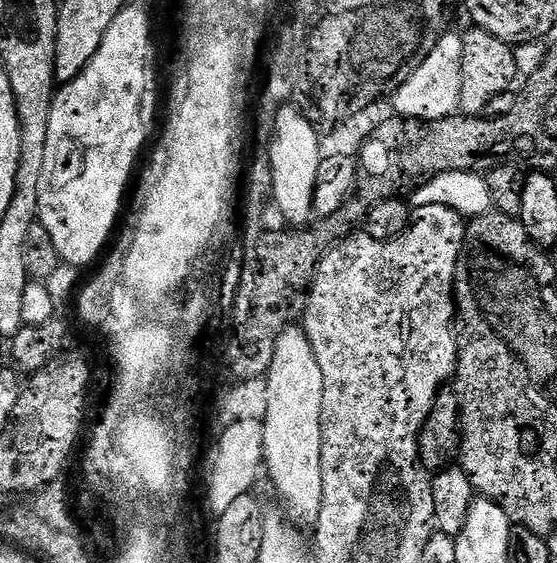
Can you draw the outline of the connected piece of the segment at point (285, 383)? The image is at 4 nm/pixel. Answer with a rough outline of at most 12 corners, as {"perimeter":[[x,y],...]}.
{"perimeter":[[300,327],[281,331],[263,468],[302,529],[317,523],[323,374]]}

